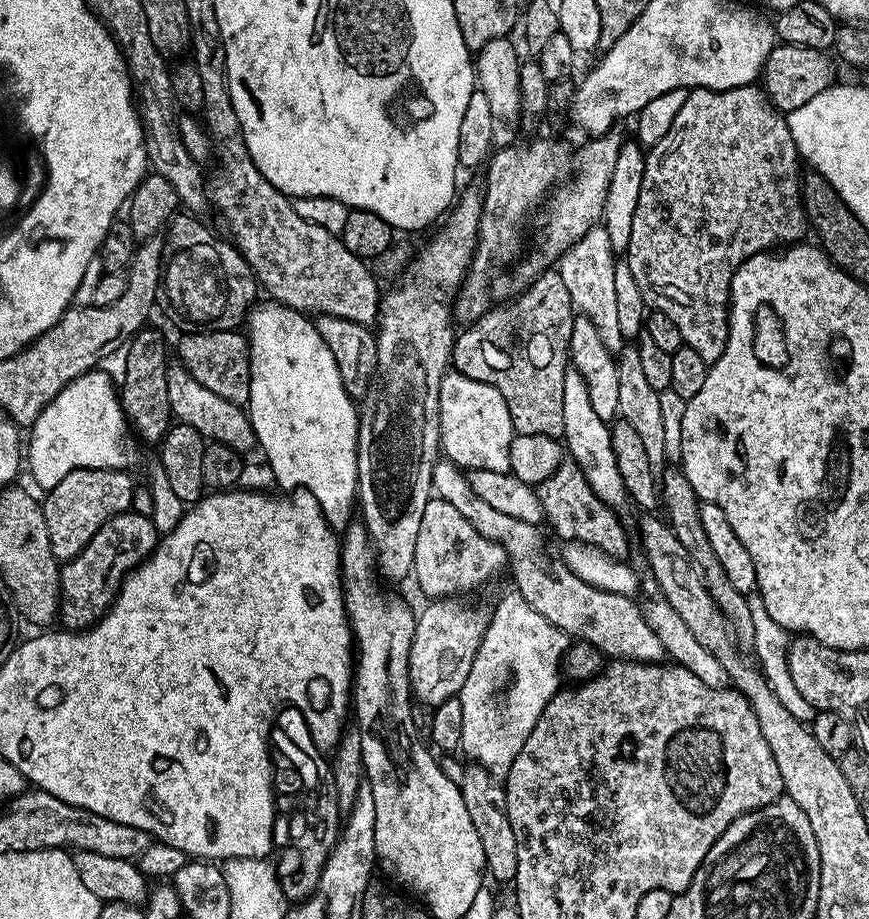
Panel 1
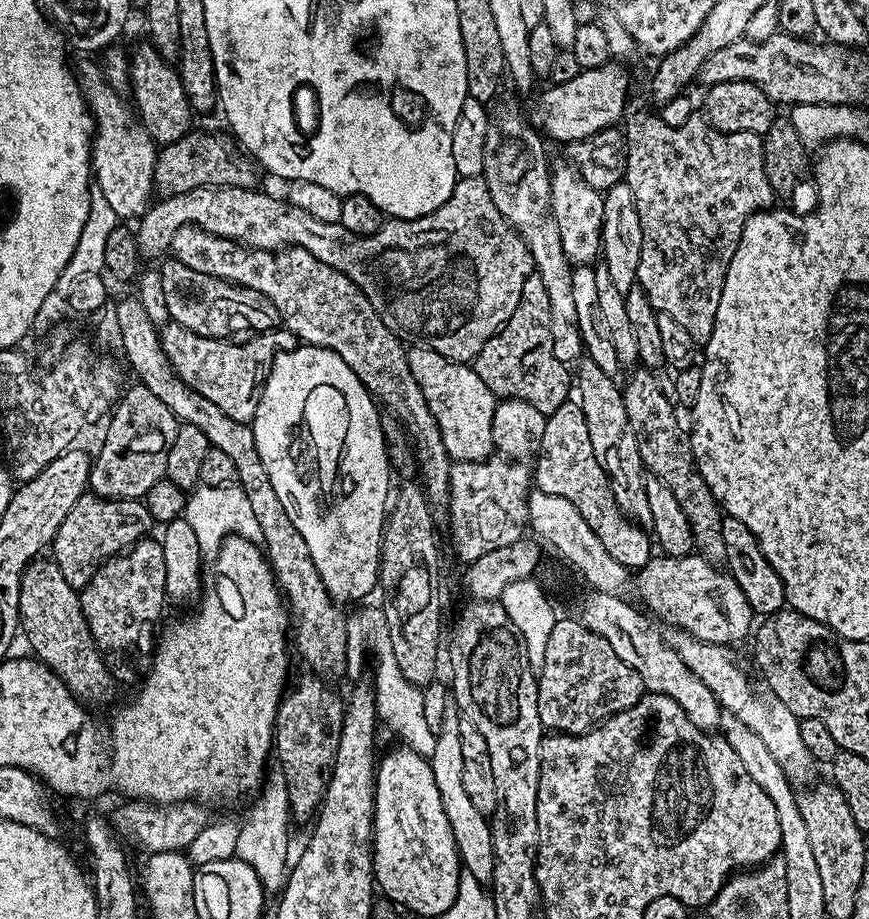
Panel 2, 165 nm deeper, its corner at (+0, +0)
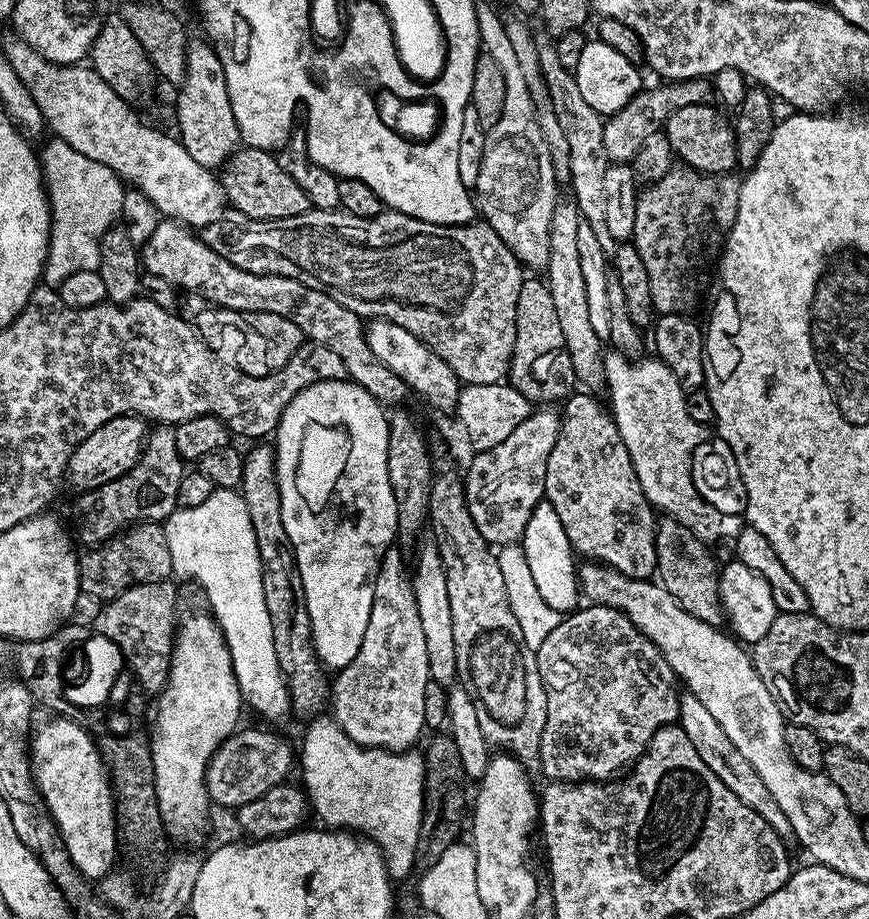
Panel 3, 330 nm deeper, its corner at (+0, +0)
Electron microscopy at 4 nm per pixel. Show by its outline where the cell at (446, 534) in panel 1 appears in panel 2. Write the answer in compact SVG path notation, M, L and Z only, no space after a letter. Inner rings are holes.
M507 458L453 463L446 505L452 548L471 562L495 548L510 546L525 535L528 524L528 493L534 484L529 465Z

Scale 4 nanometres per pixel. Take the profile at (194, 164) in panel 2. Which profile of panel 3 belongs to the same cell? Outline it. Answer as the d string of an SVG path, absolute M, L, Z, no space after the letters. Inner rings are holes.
M241 146L228 159L219 173L221 186L225 190L227 203L239 215L248 216L251 220L281 220L309 211L310 205L306 190L282 170L279 159L267 148L250 148Z

